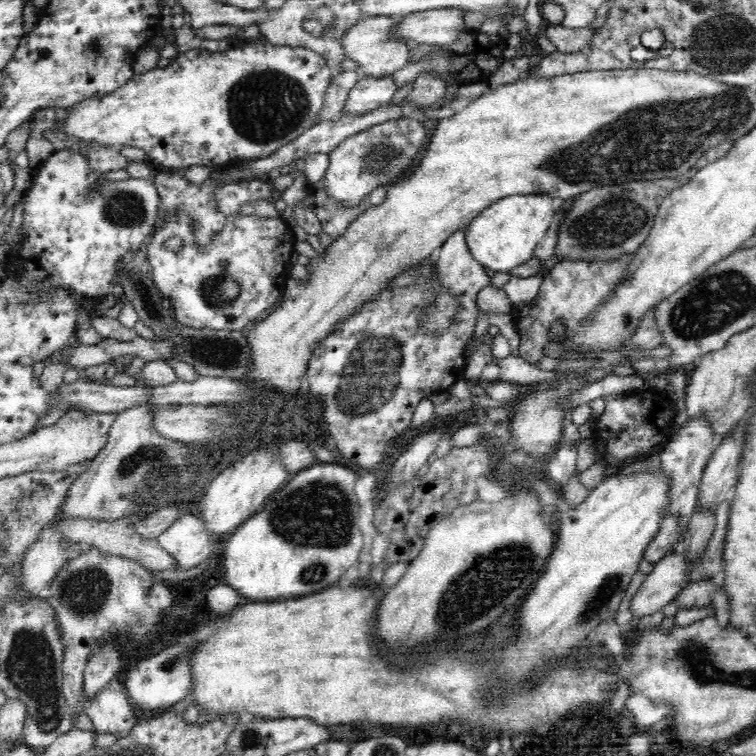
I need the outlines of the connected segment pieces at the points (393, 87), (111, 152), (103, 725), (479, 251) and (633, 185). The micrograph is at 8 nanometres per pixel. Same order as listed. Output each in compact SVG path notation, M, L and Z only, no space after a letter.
M362 76L360 82L350 90L344 112L346 114L364 114L388 106L394 102L394 94L398 92L398 84L394 76Z
M56 110L56 126L42 132L42 138L48 140L56 152L60 152L60 150L80 152L86 158L92 174L120 170L132 162L132 160L126 160L124 156L120 156L120 146L102 146L100 142L86 142L86 140L78 140L78 138L70 136L66 132L66 118L70 118L68 110Z
M106 686L90 698L84 714L92 720L98 734L120 734L124 738L138 724L126 692L114 686Z
M518 194L518 196L506 196L498 202L494 202L490 208L486 208L466 230L466 242L470 252L478 262L482 262L486 268L492 268L496 272L508 272L516 266L526 264L534 258L536 248L546 238L544 234L552 226L552 216L558 210L558 202L554 204L554 198L548 194Z
M694 166L682 178L660 178L648 182L628 182L624 186L600 186L580 194L568 204L568 214L564 216L560 238L558 238L558 254L562 258L582 258L590 260L616 260L624 254L636 254L646 238L652 232L658 210L666 196L682 186L686 186L692 176L698 172Z

